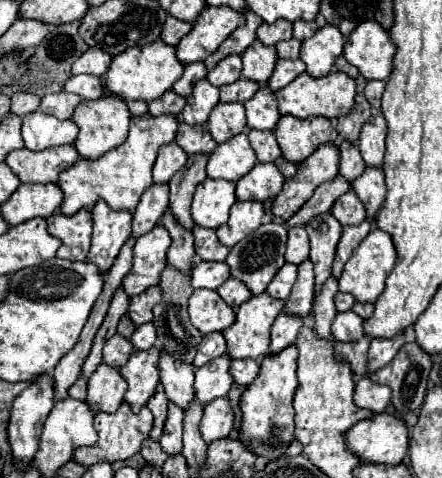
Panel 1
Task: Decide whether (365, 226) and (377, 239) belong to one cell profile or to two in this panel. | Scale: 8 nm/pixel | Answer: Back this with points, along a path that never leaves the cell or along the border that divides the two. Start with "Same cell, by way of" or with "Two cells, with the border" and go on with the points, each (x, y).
Two cells, with the border (338, 279), (341, 277), (345, 262), (349, 260), (351, 254), (357, 249), (363, 238), (369, 234), (373, 226)

